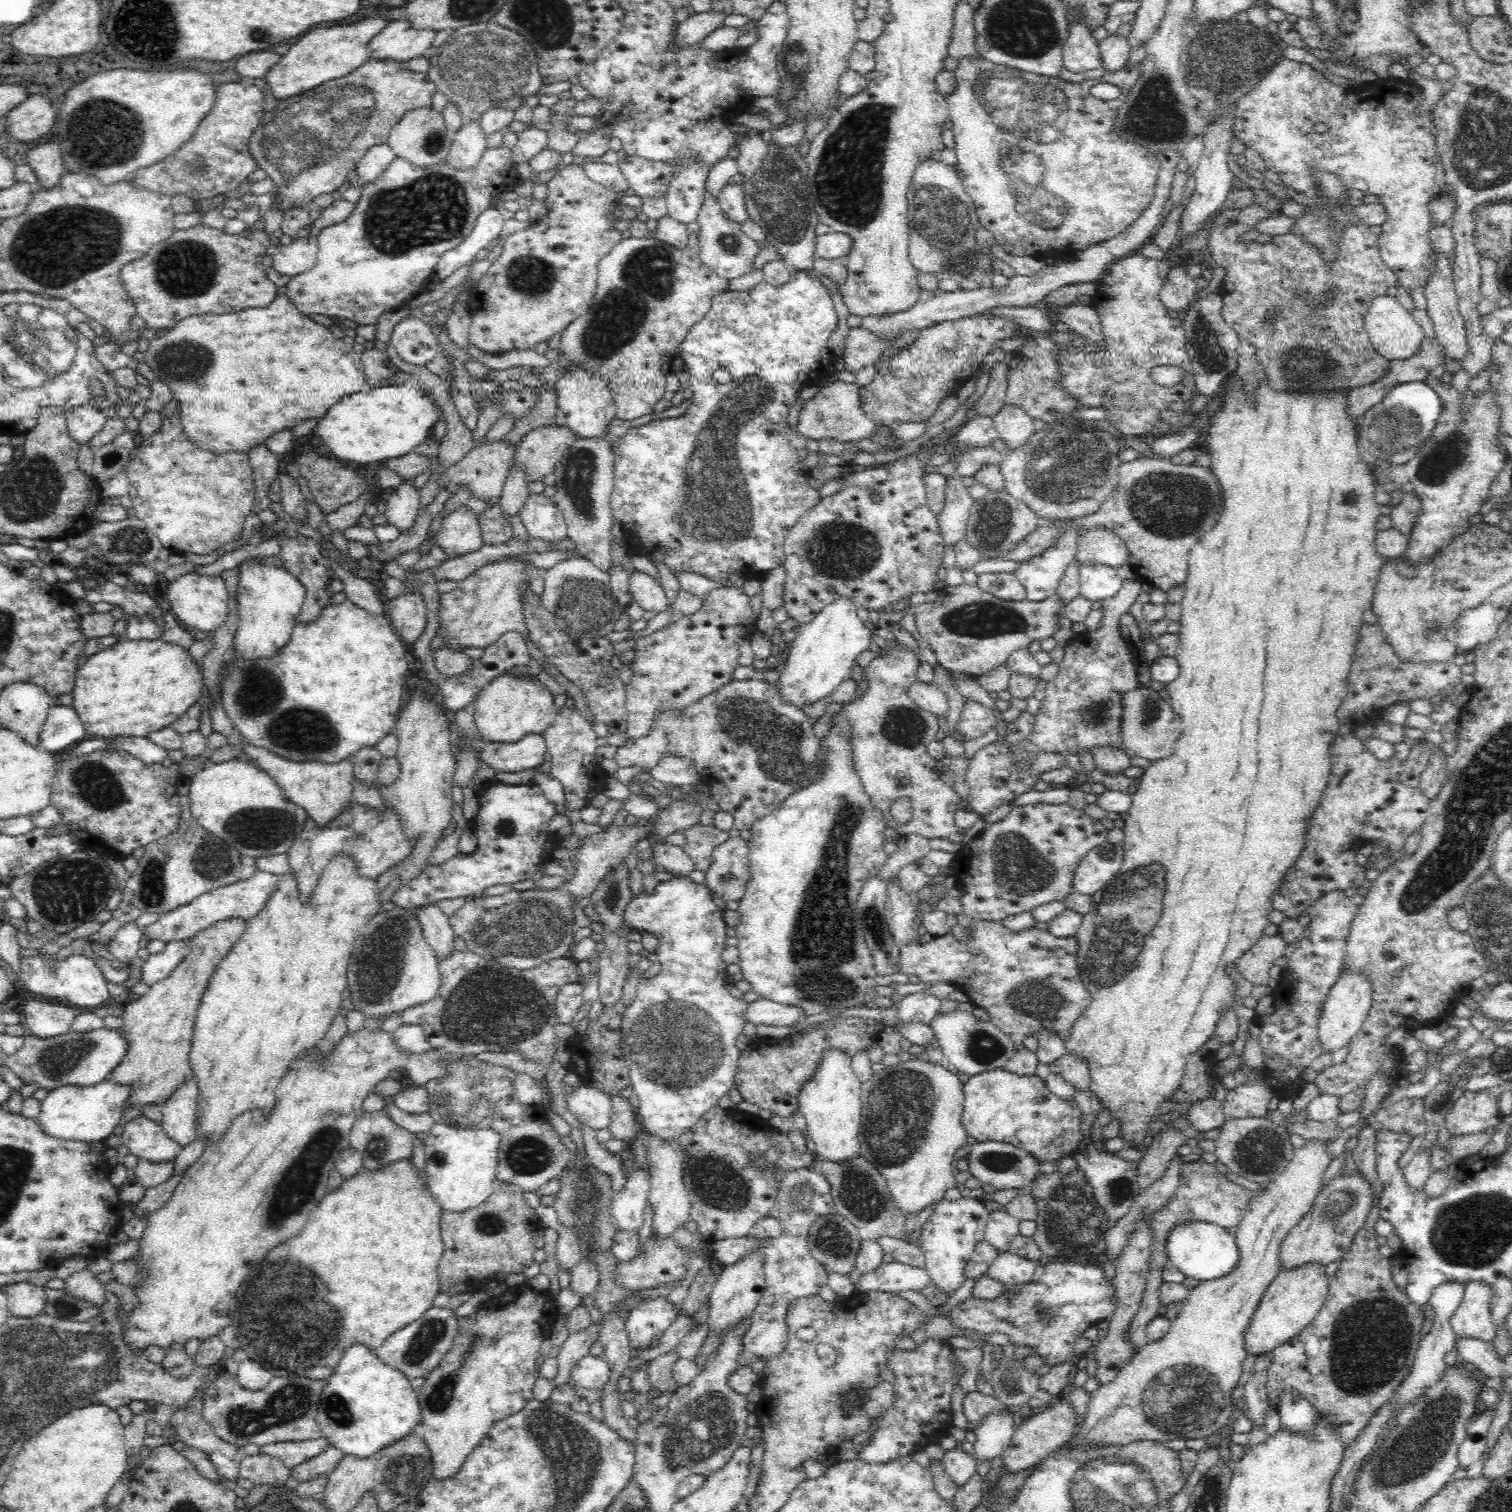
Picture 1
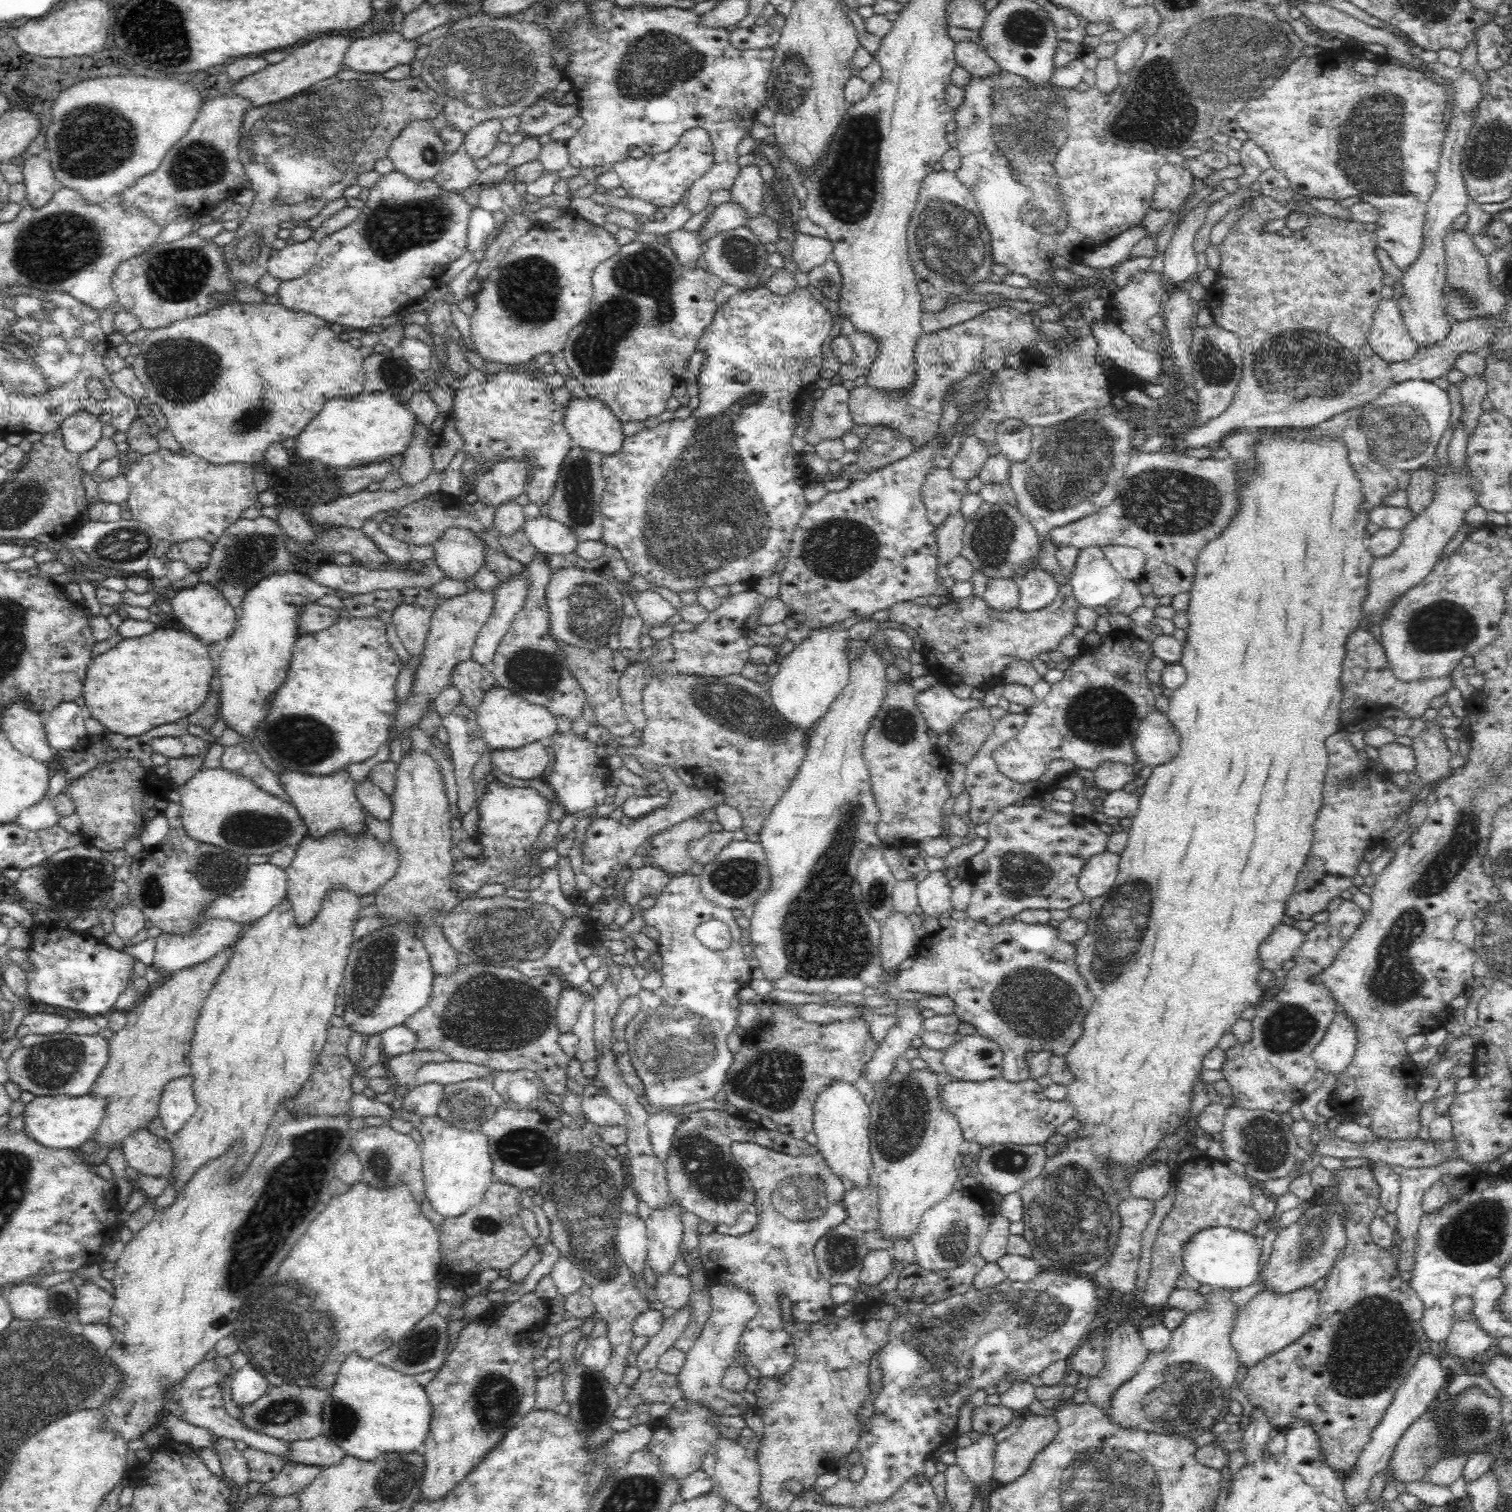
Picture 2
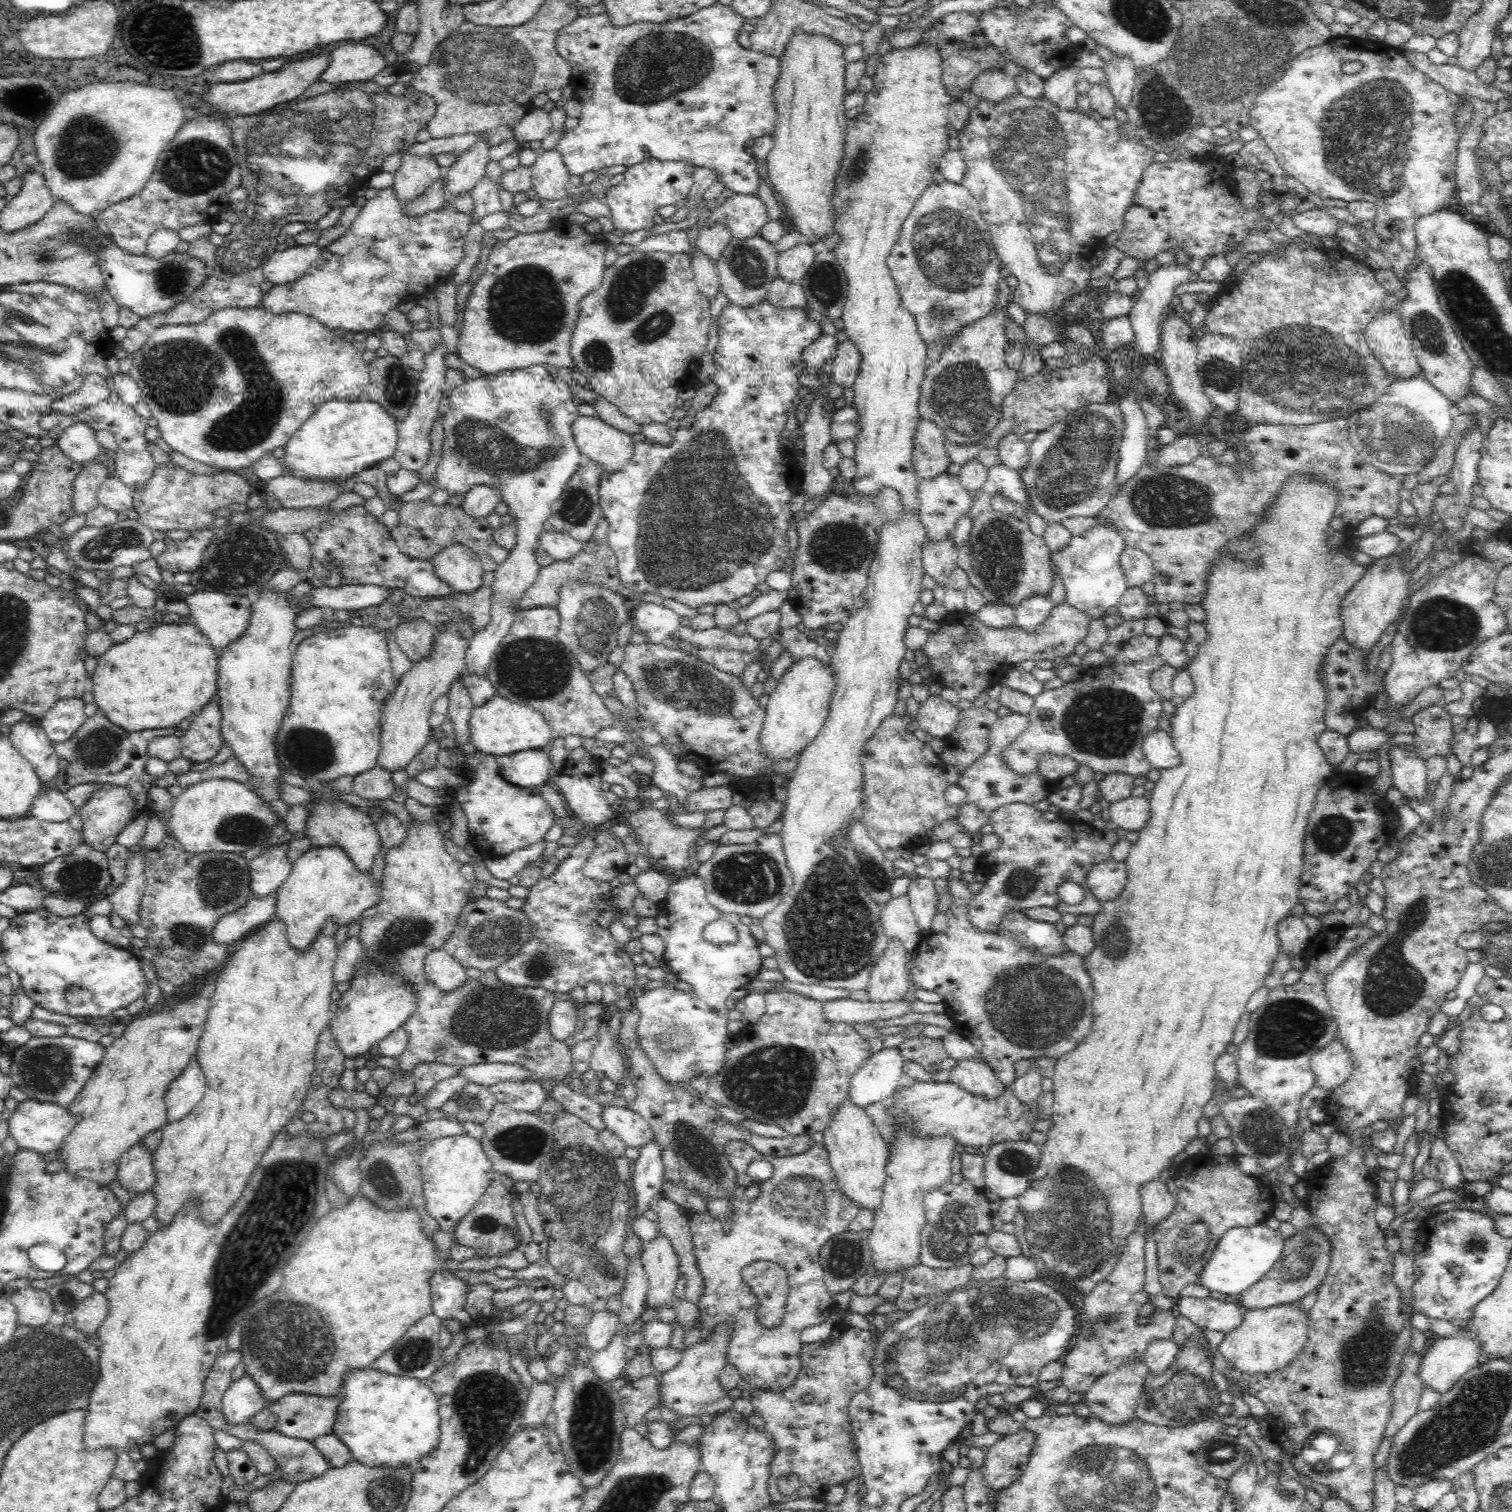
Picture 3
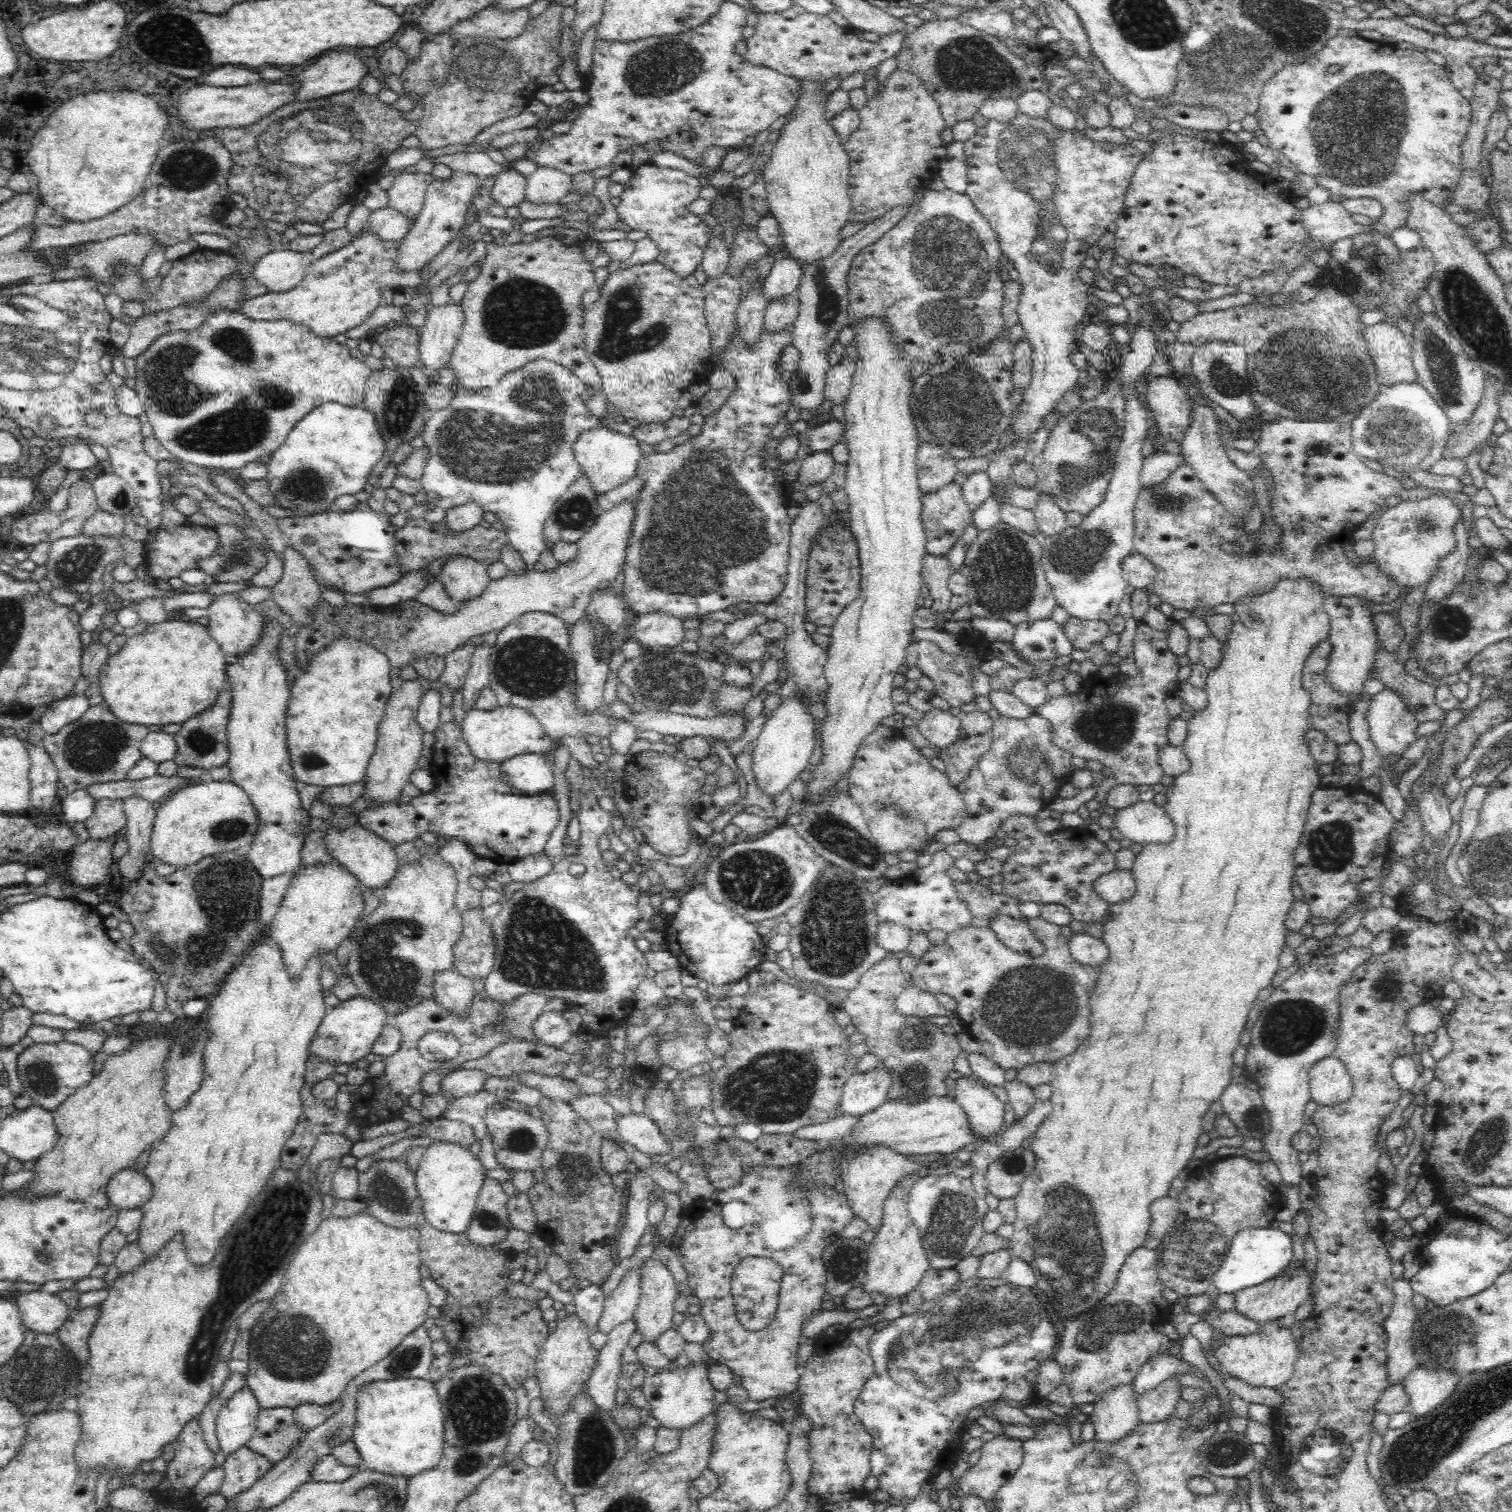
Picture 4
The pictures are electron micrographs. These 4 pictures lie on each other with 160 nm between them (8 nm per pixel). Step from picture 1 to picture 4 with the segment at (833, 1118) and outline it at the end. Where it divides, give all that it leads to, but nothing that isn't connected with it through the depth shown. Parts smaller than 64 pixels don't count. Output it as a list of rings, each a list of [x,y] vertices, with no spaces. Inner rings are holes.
[[[883,1146],[869,1147],[866,1153],[860,1152],[857,1156],[852,1156],[841,1165],[843,1194],[849,1202],[850,1209],[854,1211],[855,1216],[864,1219],[872,1231],[878,1230],[883,1216],[884,1203],[892,1195],[893,1189],[907,1175],[919,1172],[922,1166],[923,1164],[916,1164]]]

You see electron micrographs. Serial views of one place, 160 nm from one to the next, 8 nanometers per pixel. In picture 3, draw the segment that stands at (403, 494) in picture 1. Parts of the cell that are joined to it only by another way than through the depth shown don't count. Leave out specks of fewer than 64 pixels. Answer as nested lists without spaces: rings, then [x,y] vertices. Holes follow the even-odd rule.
[[[443,345],[430,354],[425,355],[425,367],[421,370],[421,374],[419,375],[414,404],[412,404],[408,416],[404,417],[404,420],[398,423],[397,447],[395,448],[393,458],[399,462],[404,470],[418,473],[418,471],[424,468],[430,461],[432,454],[430,432],[432,430],[432,424],[434,424],[438,416],[440,398],[442,398],[443,388],[445,387],[444,372],[446,372],[447,367],[444,363],[444,354],[446,354],[447,351]]]

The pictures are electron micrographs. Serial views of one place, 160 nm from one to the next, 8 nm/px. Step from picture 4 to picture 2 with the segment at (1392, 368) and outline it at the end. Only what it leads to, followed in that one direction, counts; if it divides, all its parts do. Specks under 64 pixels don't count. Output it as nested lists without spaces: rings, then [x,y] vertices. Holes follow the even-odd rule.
[[[1383,298],[1378,304],[1377,312],[1374,312],[1369,328],[1368,340],[1374,352],[1389,363],[1410,360],[1420,348],[1419,344],[1410,338],[1406,325],[1402,321],[1402,310],[1393,298]]]

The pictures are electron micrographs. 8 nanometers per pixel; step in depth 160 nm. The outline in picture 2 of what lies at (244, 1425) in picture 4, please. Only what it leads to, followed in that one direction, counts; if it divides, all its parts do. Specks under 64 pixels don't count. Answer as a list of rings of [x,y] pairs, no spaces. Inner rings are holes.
[[[246,1363],[239,1370],[236,1370],[231,1381],[231,1395],[236,1405],[253,1404],[262,1396],[270,1383],[266,1377],[258,1372],[252,1364]]]

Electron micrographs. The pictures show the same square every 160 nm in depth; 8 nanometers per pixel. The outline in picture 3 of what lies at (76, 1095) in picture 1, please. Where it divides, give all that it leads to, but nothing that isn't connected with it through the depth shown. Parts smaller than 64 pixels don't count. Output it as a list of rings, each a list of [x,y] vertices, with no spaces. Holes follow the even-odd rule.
[[[27,1099],[20,1102],[7,1121],[10,1135],[16,1139],[19,1148],[46,1155],[62,1147],[63,1141],[79,1124],[79,1115],[72,1115],[66,1108],[56,1103]]]

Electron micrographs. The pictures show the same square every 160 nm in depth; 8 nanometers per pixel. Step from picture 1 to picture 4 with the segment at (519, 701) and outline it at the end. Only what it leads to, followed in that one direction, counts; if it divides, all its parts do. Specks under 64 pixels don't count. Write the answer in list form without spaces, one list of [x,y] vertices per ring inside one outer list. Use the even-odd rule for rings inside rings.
[[[499,706],[490,712],[468,710],[462,723],[462,736],[478,760],[490,760],[492,763],[502,763],[512,756],[525,753],[542,754],[555,747],[554,739],[544,731],[538,719],[517,707]]]

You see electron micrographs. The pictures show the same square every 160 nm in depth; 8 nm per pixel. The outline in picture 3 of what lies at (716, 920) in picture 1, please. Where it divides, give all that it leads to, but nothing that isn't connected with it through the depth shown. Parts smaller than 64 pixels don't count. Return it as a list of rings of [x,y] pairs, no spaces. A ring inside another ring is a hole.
[[[683,873],[677,876],[669,886],[666,898],[658,903],[658,911],[654,916],[658,932],[656,940],[664,942],[665,951],[663,961],[672,971],[678,981],[689,984],[688,990],[649,990],[634,1000],[634,1006],[640,1011],[640,1018],[636,1026],[635,1038],[642,1051],[645,1052],[648,1061],[654,1065],[658,1075],[674,1088],[680,1087],[686,1090],[696,1078],[714,1078],[725,1065],[726,1047],[731,1032],[727,1029],[728,1012],[726,1000],[731,997],[734,990],[747,987],[756,978],[761,969],[762,957],[756,946],[757,940],[750,933],[748,925],[740,921],[740,915],[732,913],[727,915],[730,924],[733,924],[738,932],[738,942],[734,944],[714,945],[702,938],[702,932],[706,924],[712,920],[718,920],[725,916],[710,901],[706,899],[704,881],[696,874]],[[656,1137],[645,1146],[639,1148],[640,1157],[631,1162],[634,1192],[636,1192],[635,1210],[642,1216],[650,1209],[649,1203],[654,1196],[663,1190],[664,1164],[662,1148],[659,1147]]]

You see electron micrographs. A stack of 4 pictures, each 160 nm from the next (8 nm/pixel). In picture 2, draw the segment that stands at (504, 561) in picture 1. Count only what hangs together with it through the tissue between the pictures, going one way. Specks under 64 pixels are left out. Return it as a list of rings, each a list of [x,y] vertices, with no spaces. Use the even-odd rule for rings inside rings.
[[[498,584],[486,590],[477,586],[457,597],[450,597],[443,600],[433,610],[430,630],[426,637],[424,658],[420,664],[420,670],[416,672],[412,696],[398,708],[396,712],[396,730],[400,732],[398,738],[410,738],[410,726],[419,724],[427,712],[428,701],[435,701],[436,694],[439,694],[451,684],[451,673],[454,667],[466,660],[471,660],[475,647],[475,640],[479,630],[489,621],[491,612],[495,605],[495,592]]]

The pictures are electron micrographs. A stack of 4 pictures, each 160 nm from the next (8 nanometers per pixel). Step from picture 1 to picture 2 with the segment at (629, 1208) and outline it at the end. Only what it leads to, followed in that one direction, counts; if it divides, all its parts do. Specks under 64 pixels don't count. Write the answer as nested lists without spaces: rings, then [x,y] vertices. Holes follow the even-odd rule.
[[[623,1210],[618,1216],[618,1230],[616,1237],[620,1259],[628,1266],[634,1275],[642,1276],[645,1261],[647,1260],[647,1224],[636,1213]]]

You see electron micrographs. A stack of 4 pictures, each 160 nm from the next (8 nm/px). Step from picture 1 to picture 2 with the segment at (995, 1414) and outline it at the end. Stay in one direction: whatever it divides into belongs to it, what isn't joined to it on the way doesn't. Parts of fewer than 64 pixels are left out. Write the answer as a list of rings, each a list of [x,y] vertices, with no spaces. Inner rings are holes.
[[[977,1434],[973,1437],[969,1446],[958,1447],[955,1450],[959,1467],[975,1487],[985,1484],[985,1488],[989,1488],[991,1484],[994,1470],[994,1453],[998,1444],[994,1435]]]

